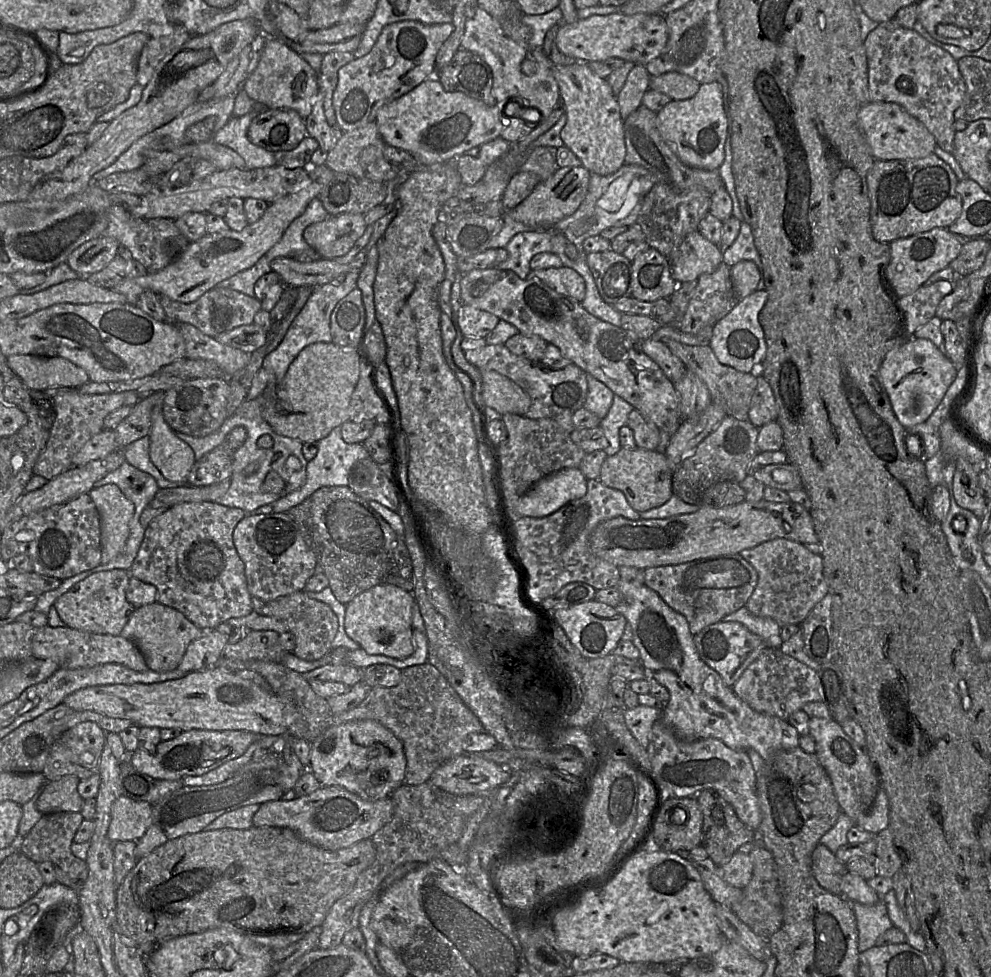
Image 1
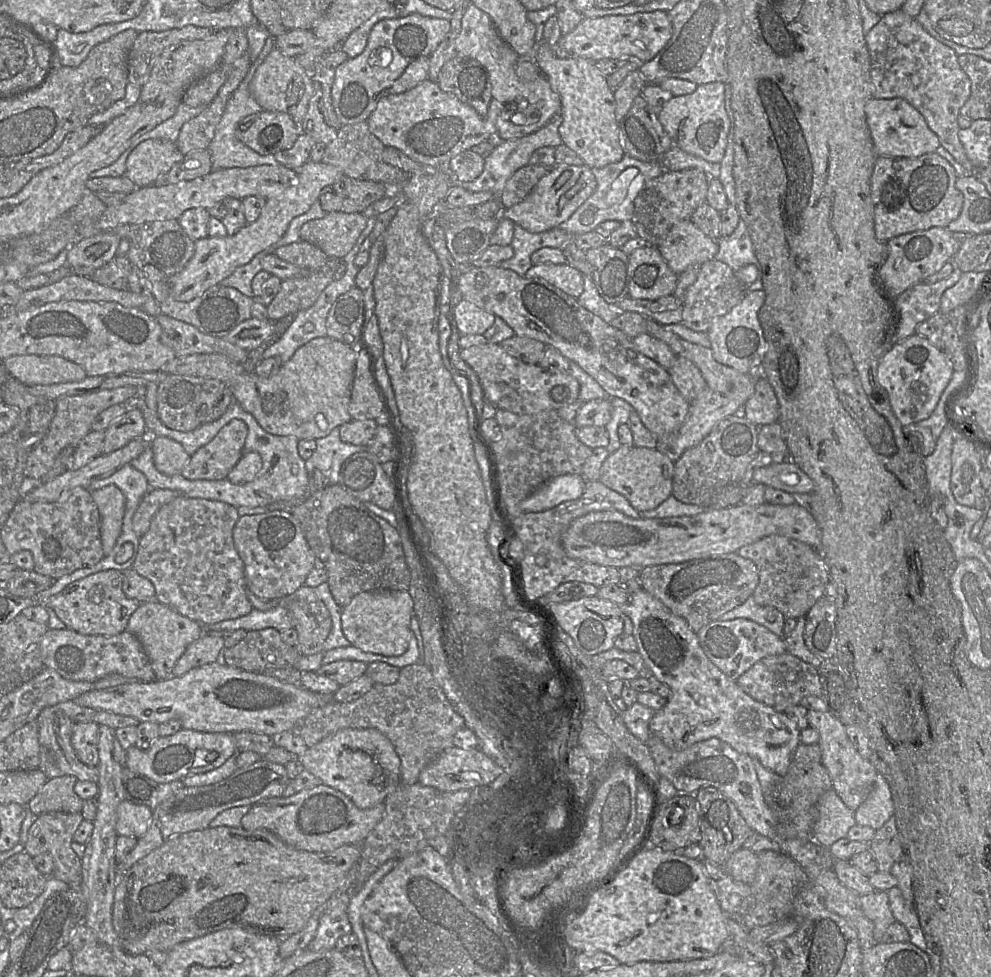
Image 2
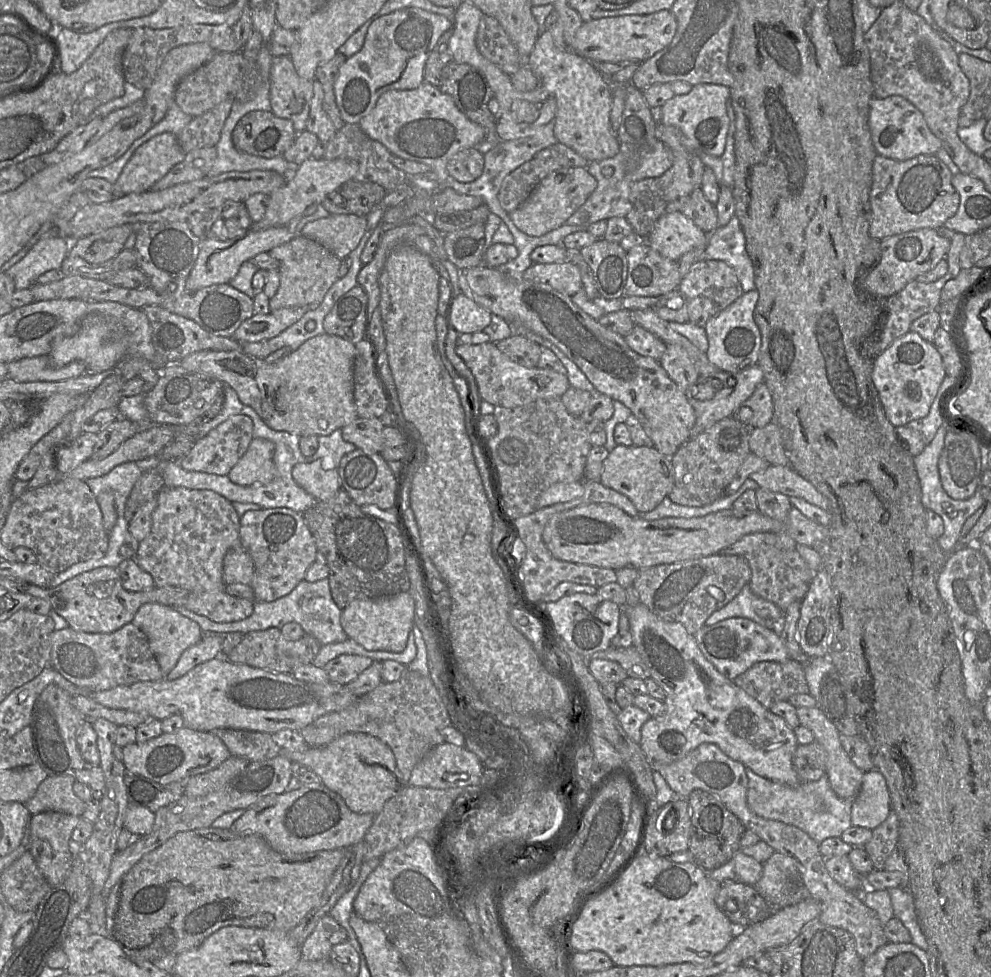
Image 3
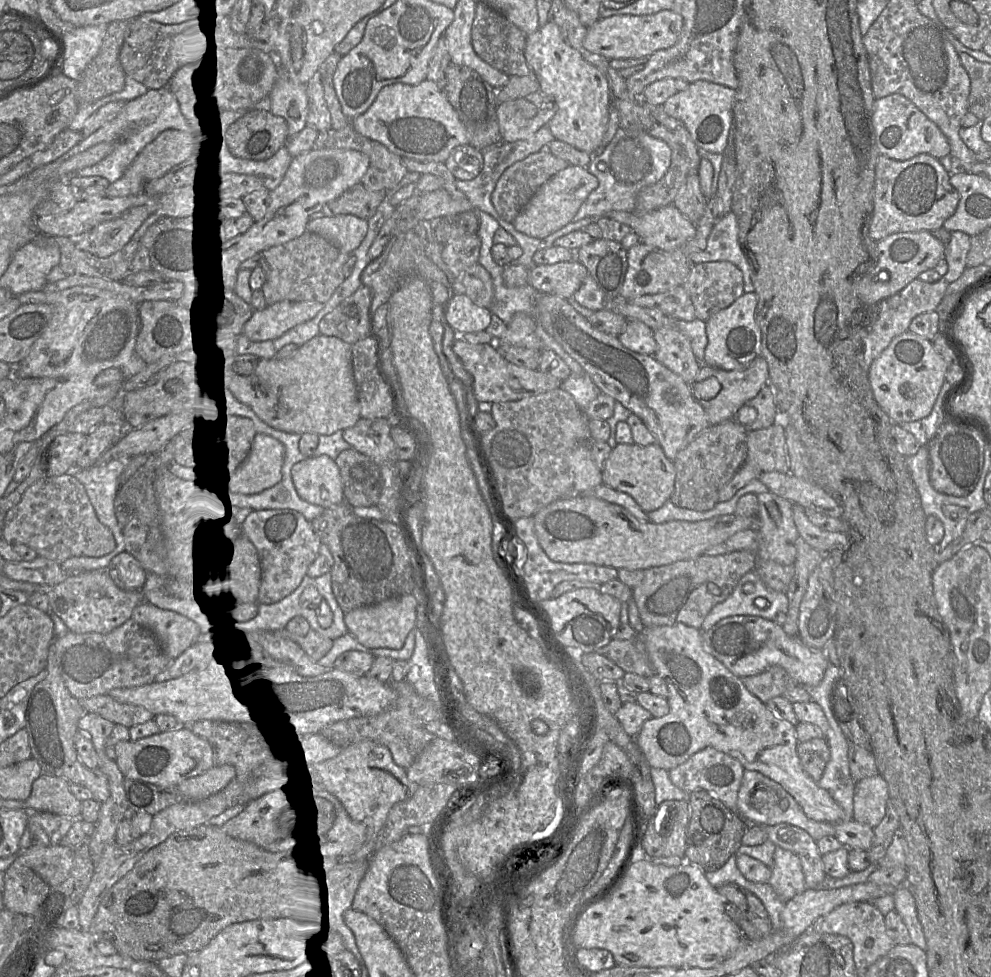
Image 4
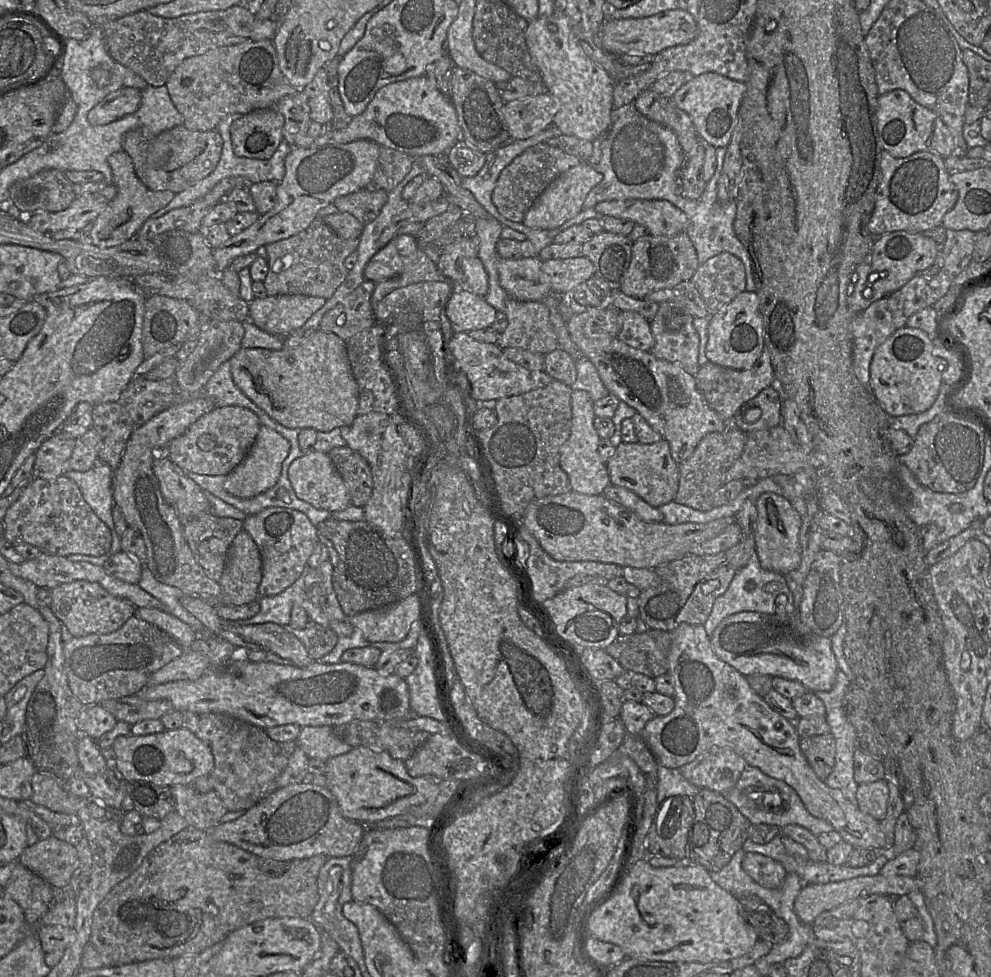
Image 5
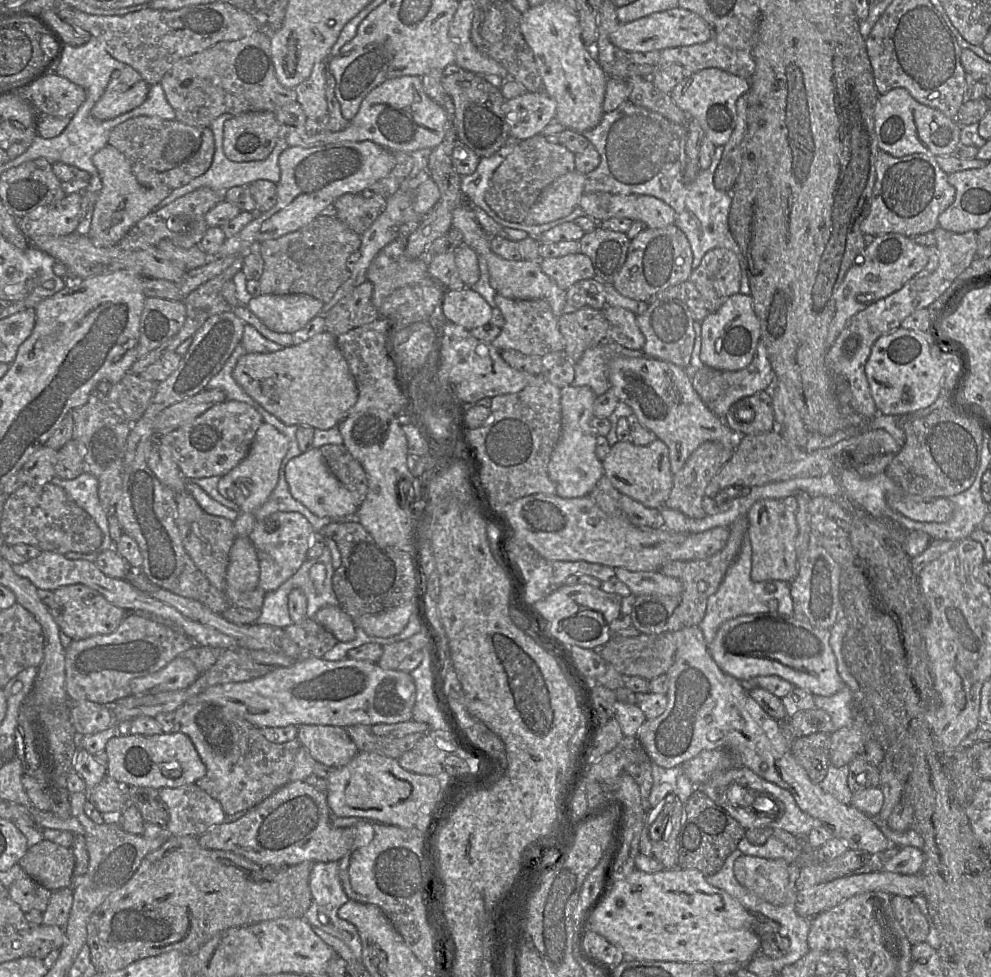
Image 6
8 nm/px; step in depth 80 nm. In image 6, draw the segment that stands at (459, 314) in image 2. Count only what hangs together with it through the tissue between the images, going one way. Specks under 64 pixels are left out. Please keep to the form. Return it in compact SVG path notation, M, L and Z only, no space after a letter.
M470 287L448 290L441 306L447 322L460 325L468 331L488 324L492 315L490 305Z

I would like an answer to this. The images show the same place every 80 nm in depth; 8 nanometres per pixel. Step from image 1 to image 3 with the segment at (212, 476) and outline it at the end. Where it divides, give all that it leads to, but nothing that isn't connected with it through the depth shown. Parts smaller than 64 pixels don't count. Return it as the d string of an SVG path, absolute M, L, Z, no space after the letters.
M233 415L196 440L190 451L179 460L179 465L188 471L227 475L246 452L253 439L253 424L245 415Z

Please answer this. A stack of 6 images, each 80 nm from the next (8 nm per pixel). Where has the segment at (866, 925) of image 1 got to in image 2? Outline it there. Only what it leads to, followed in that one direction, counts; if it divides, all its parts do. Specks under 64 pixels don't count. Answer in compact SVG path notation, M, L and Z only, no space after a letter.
M873 891L859 899L862 911L874 925L873 937L880 942L887 928L896 921L890 909L888 894L886 891Z

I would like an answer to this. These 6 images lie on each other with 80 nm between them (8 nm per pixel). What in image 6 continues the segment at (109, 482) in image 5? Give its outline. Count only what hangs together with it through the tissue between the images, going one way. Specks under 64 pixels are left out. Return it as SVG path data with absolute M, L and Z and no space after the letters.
M83 472L73 479L61 479L55 476L50 482L63 488L68 497L94 519L103 534L102 543L97 550L86 554L67 552L64 554L65 557L73 560L86 559L95 562L100 552L114 547L114 542L109 534L109 512L101 505L99 500L97 478L90 473Z

